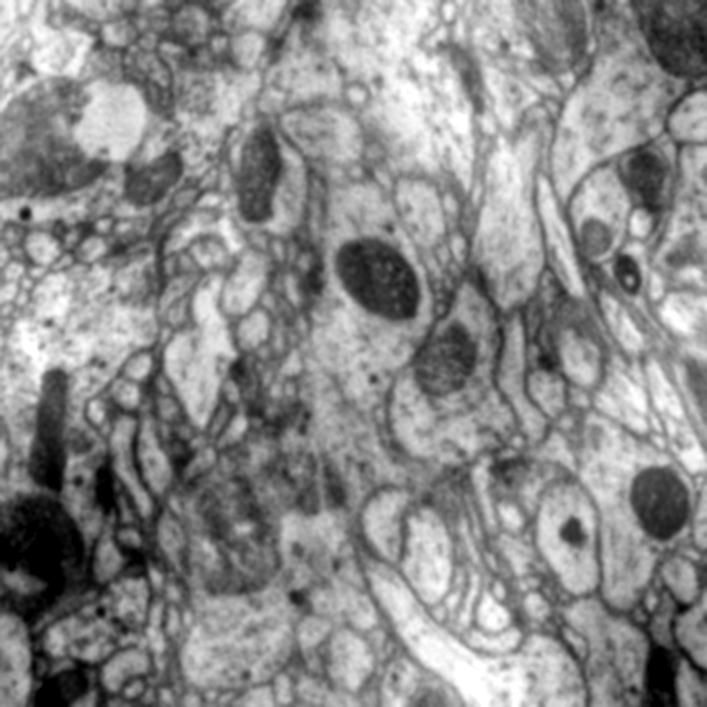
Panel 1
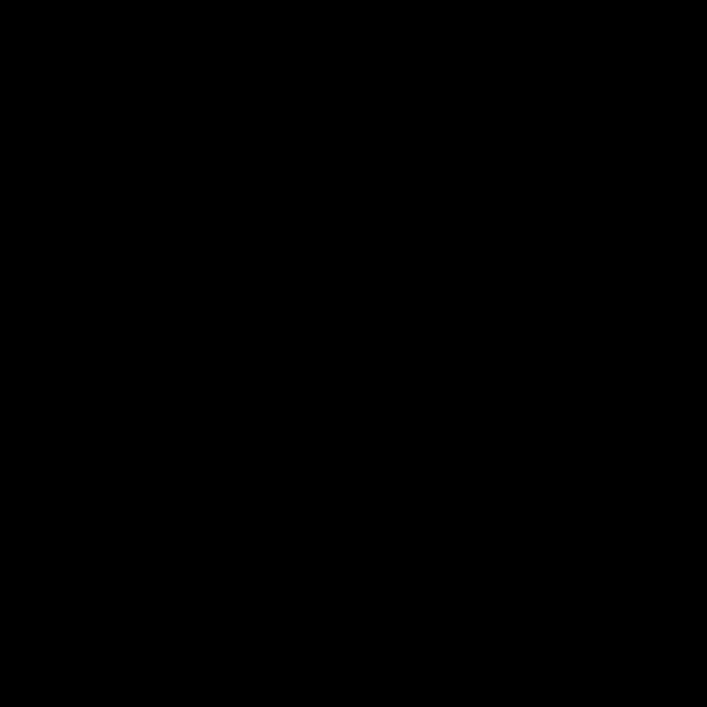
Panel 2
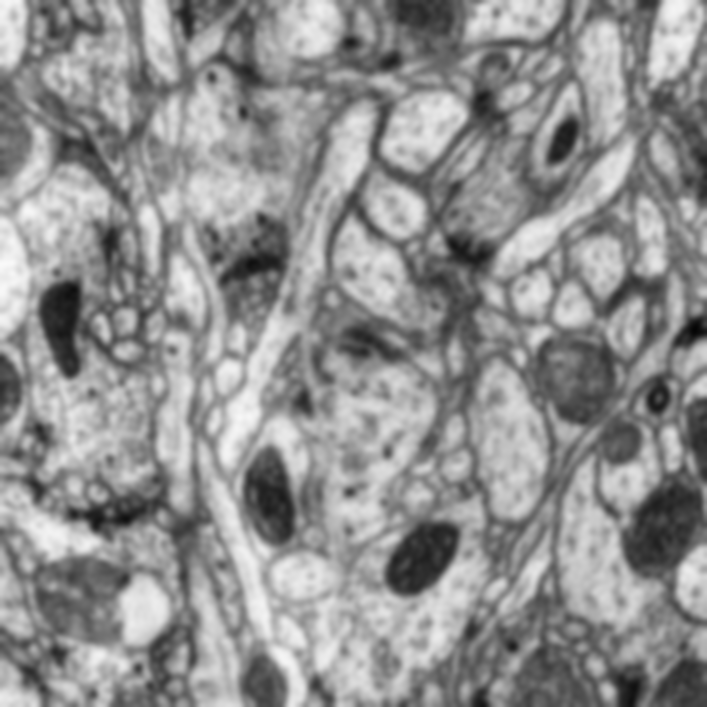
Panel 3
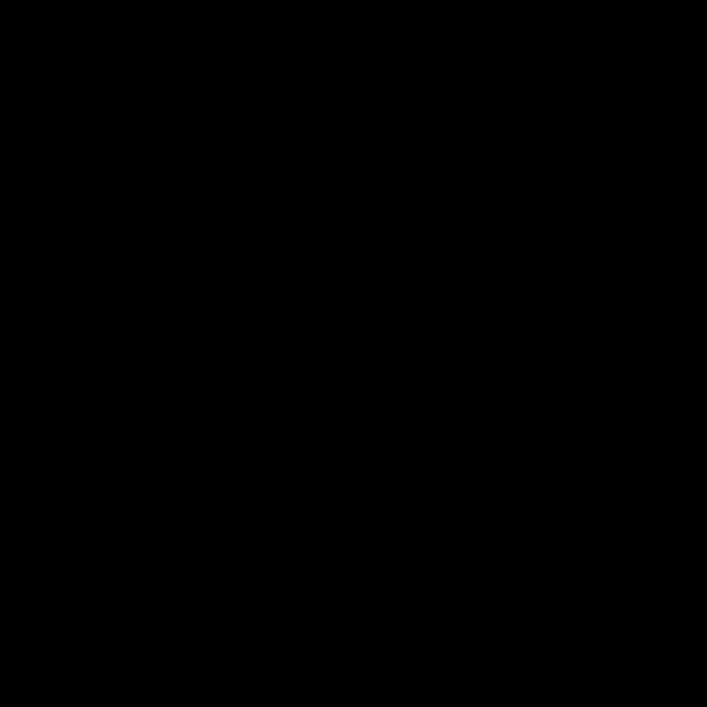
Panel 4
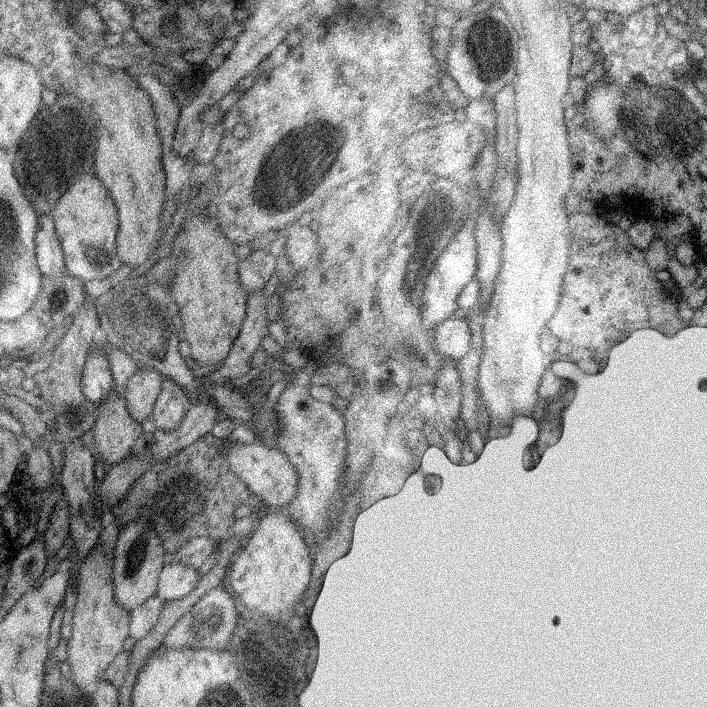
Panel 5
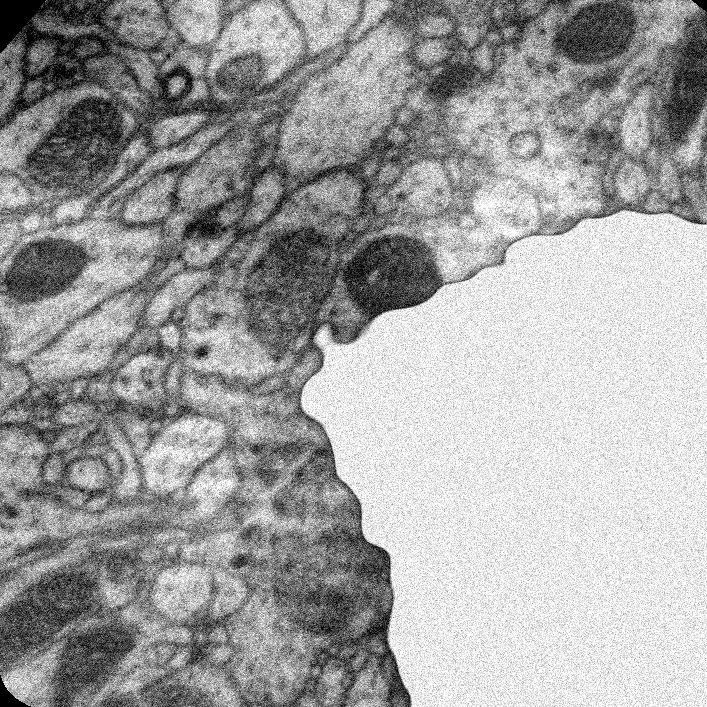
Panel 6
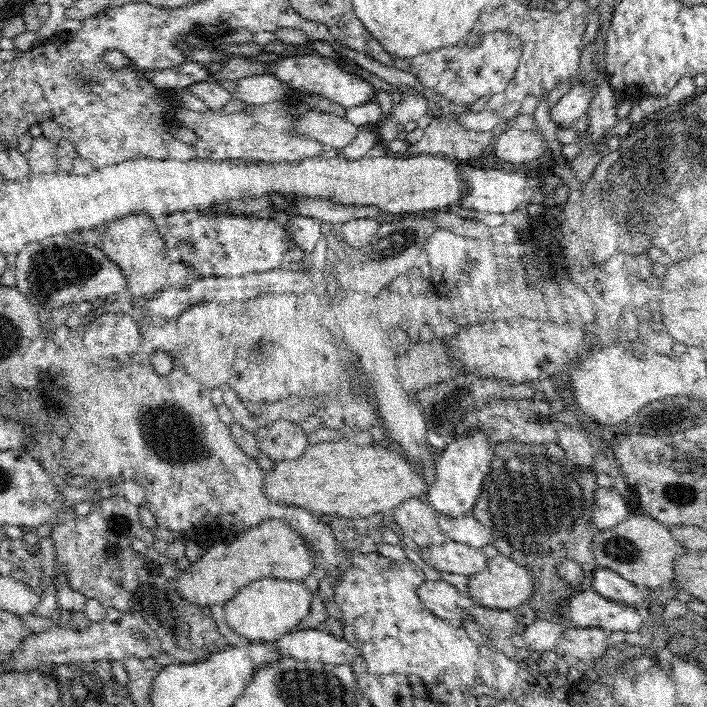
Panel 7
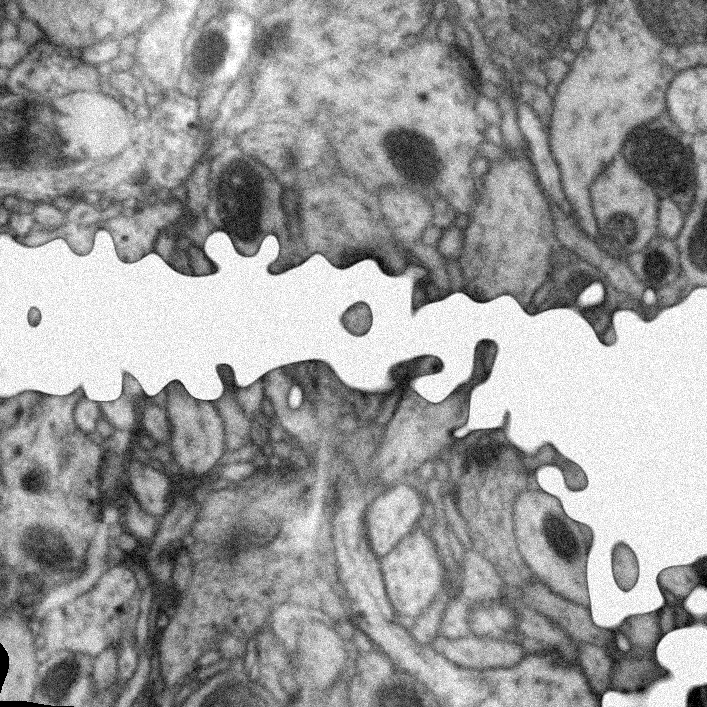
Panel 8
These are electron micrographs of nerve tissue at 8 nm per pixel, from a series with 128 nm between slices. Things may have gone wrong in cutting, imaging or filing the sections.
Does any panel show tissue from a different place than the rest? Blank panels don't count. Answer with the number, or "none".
none

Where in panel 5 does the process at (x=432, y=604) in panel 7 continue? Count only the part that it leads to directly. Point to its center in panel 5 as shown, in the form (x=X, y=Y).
(x=97, y=381)

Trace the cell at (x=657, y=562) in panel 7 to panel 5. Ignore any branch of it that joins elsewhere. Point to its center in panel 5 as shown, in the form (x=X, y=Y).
(x=138, y=558)

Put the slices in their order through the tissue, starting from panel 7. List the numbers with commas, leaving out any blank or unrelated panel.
7, 5, 3, 8, 1, 6

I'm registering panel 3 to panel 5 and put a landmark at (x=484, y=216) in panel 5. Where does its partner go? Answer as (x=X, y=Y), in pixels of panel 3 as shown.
(x=227, y=502)

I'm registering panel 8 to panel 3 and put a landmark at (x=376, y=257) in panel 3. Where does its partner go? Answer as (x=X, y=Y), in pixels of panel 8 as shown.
(x=398, y=462)

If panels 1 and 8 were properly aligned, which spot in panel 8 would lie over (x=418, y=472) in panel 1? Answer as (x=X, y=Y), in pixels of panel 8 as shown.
(x=416, y=481)

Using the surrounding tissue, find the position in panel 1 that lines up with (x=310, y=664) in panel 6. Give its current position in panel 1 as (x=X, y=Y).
(x=190, y=622)

